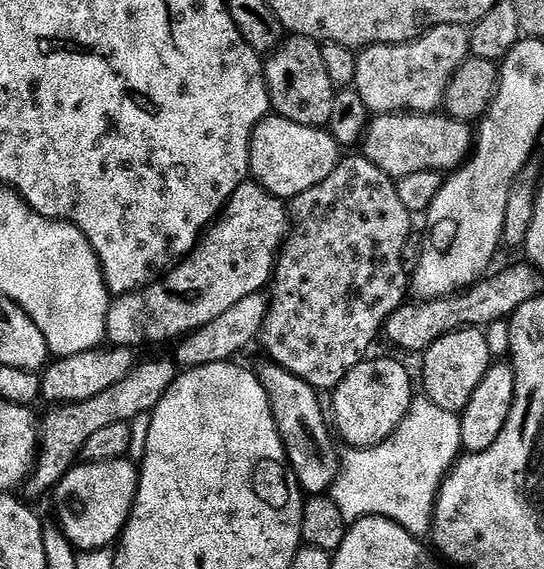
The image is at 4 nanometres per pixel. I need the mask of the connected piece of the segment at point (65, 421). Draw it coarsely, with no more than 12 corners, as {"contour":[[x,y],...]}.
{"contour":[[171,360],[137,364],[94,399],[38,425],[22,493],[51,494],[110,423],[151,413],[176,382]]}

